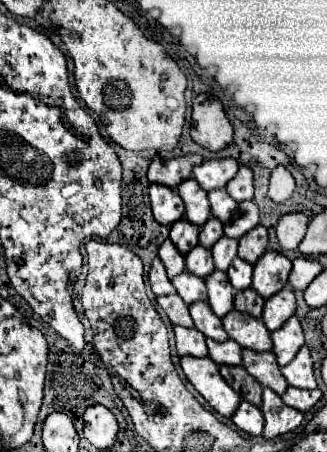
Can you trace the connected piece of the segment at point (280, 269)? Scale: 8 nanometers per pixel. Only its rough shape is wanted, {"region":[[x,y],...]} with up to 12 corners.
{"region":[[267,250],[253,266],[253,288],[269,298],[285,286],[291,260]]}

